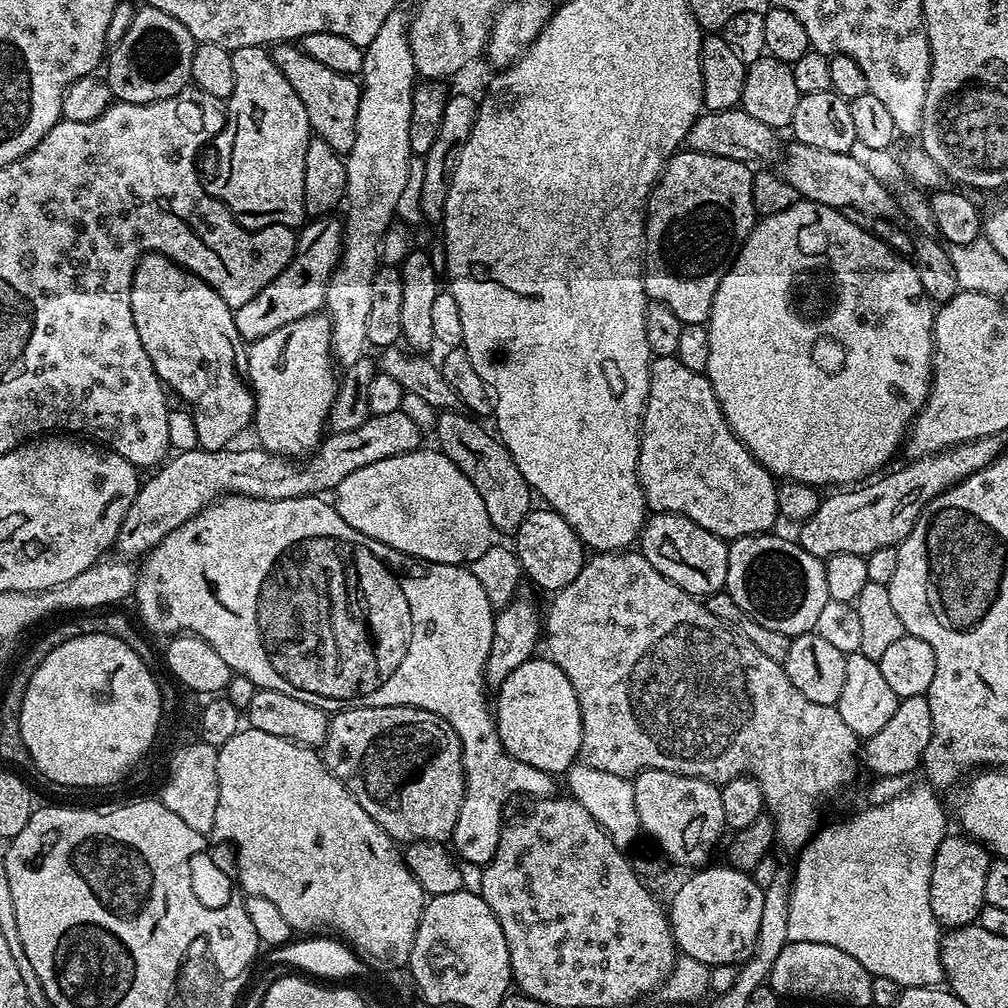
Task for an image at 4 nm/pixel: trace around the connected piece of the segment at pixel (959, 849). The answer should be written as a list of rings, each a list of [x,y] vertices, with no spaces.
[[[963,834],[945,835],[938,846],[938,854],[934,854],[932,873],[930,874],[930,910],[934,910],[934,918],[941,929],[951,930],[965,928],[979,917],[984,907],[984,891],[986,890],[986,870],[990,863],[990,853],[984,845]]]

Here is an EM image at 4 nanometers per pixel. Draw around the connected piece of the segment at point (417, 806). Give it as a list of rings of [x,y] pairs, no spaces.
[[[410,706],[341,708],[329,719],[322,755],[358,806],[393,840],[451,841],[464,801],[466,749],[450,722]]]

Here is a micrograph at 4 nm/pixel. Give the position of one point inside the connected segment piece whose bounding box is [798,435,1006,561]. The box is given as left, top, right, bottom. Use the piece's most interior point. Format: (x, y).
(881, 515)

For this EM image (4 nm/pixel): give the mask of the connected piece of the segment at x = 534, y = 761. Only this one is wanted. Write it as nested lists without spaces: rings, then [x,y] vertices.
[[[551,658],[522,662],[494,696],[496,733],[504,751],[543,772],[567,773],[577,763],[582,746],[582,714],[570,678]]]

